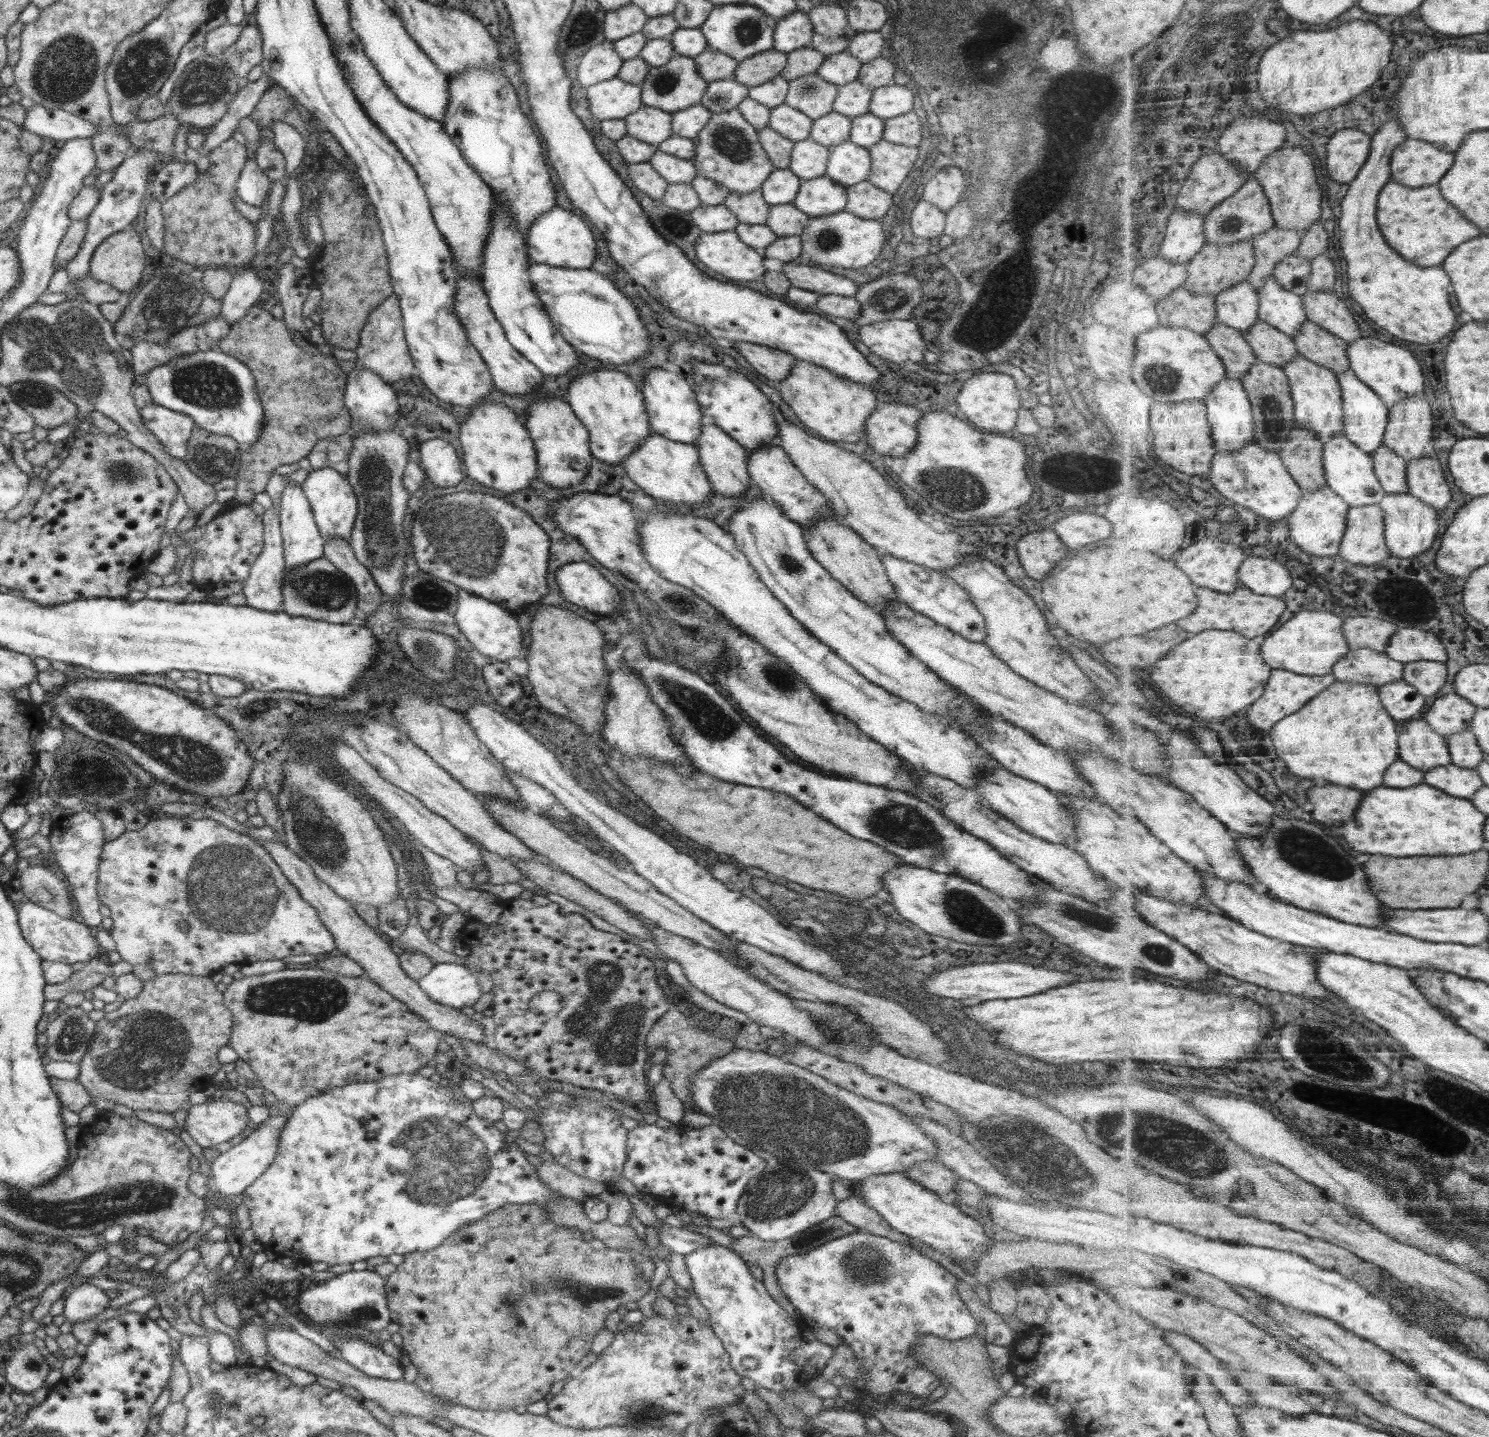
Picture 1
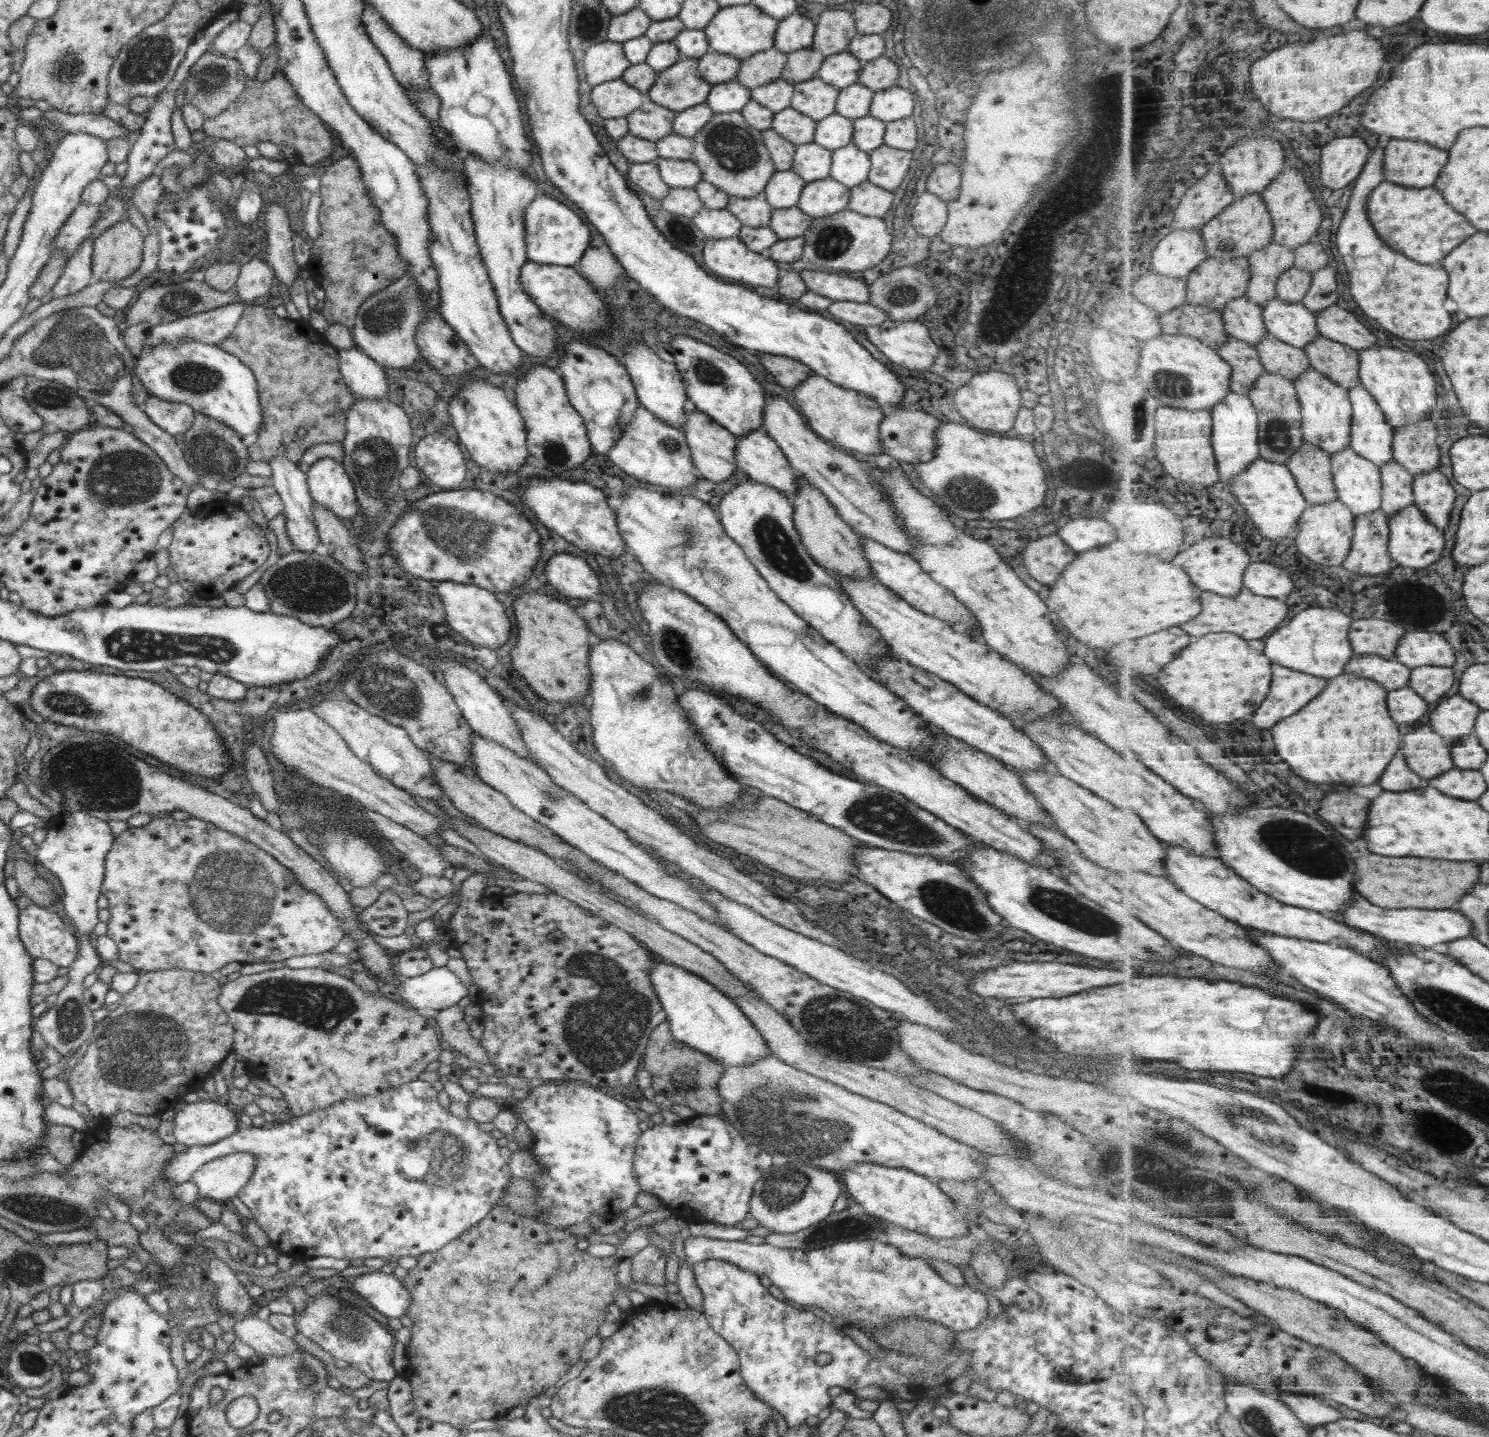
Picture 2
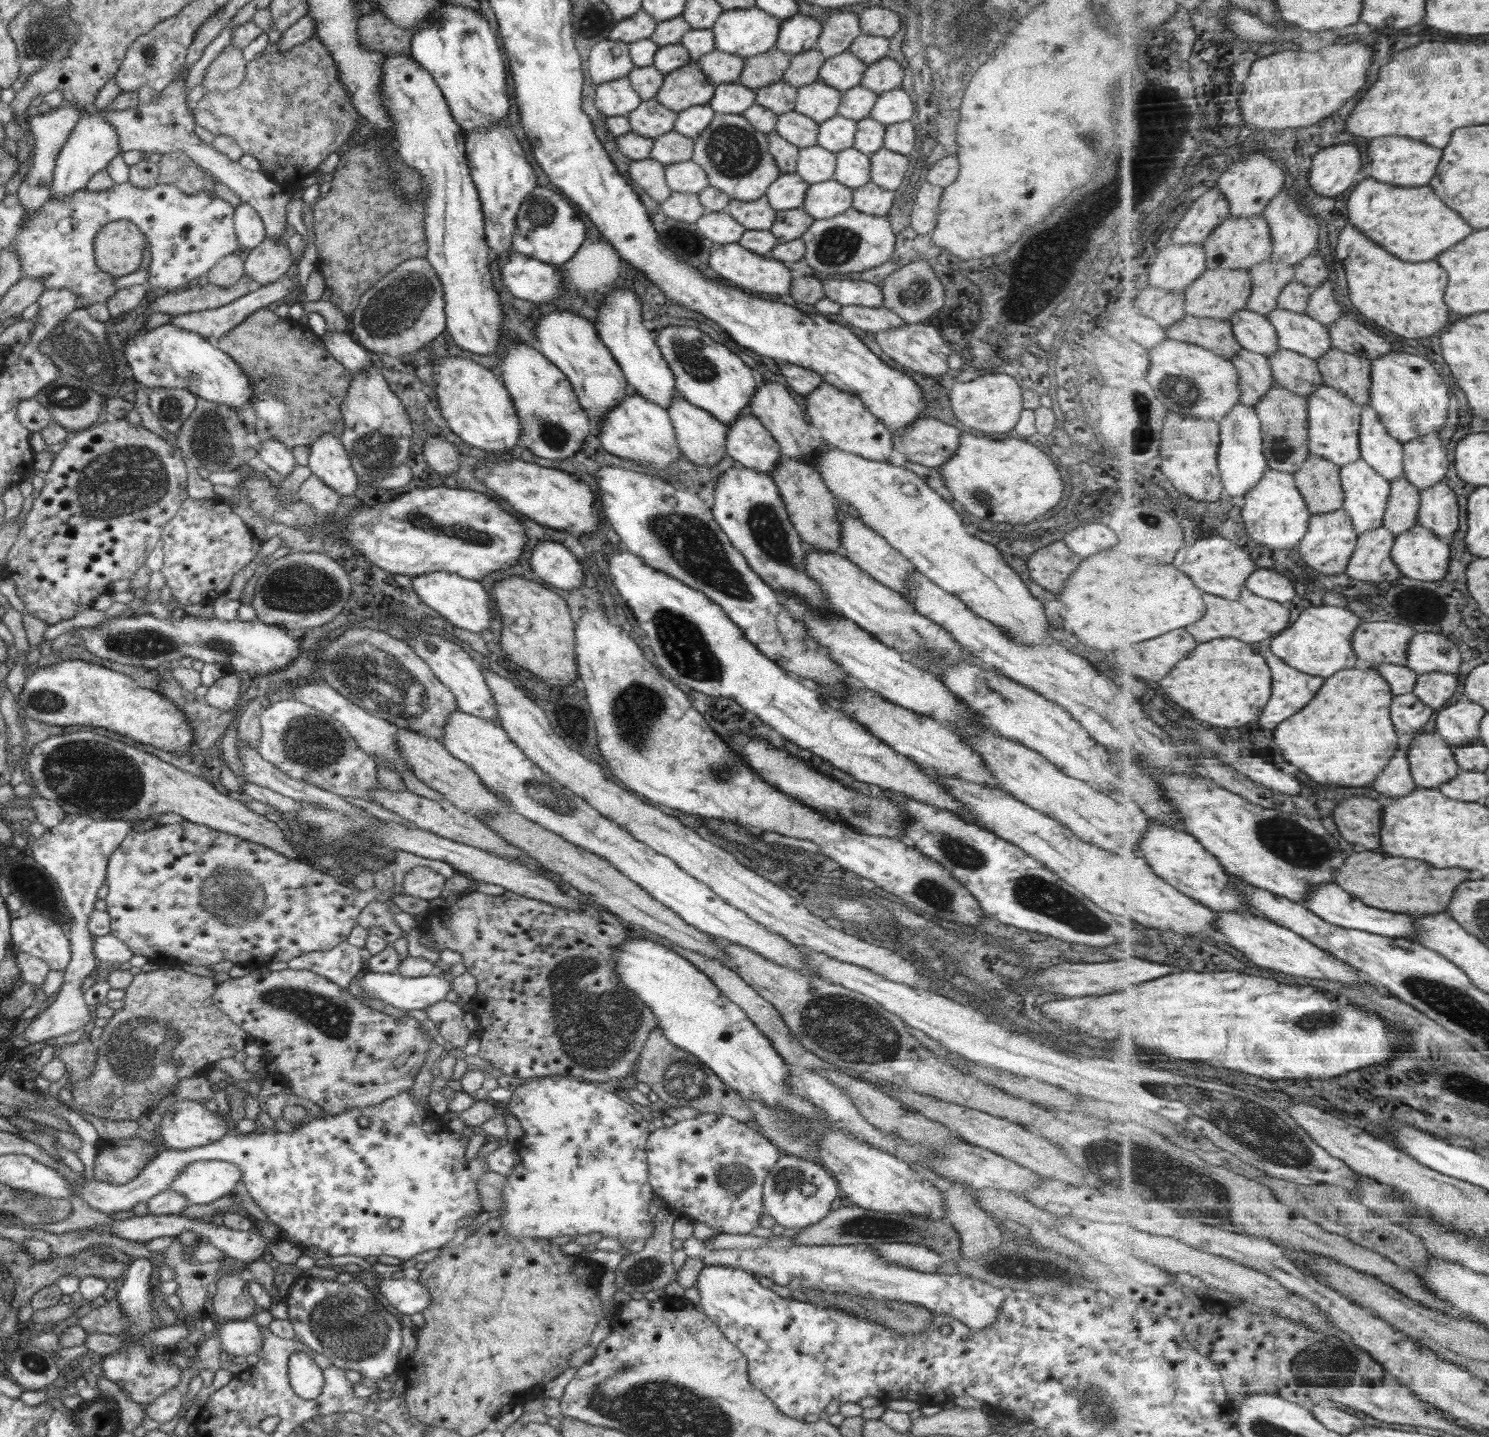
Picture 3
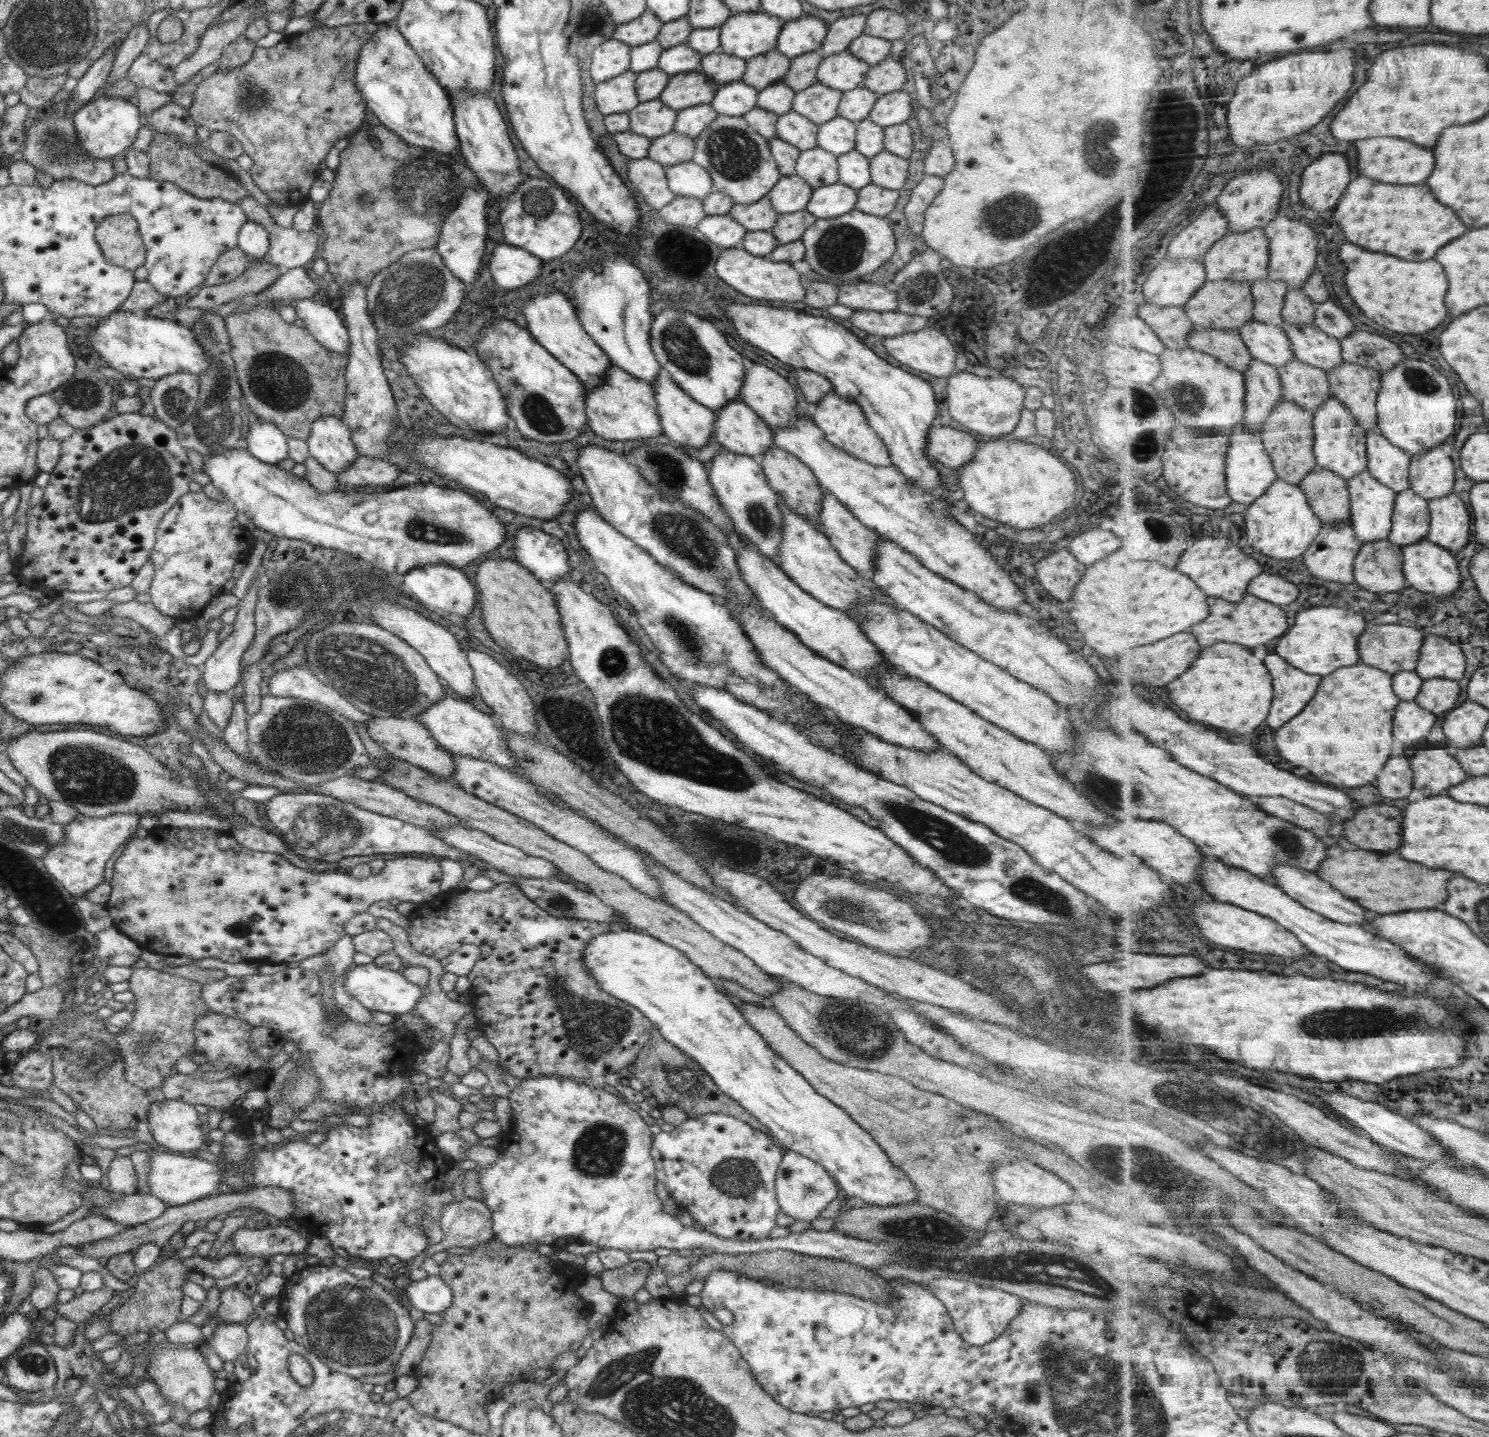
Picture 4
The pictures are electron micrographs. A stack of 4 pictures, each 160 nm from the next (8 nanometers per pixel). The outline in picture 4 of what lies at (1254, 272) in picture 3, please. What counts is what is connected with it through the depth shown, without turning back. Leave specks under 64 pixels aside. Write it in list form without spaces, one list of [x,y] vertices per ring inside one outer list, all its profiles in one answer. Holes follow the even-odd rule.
[[[1270,277],[1260,279],[1253,284],[1255,294],[1255,318],[1258,321],[1282,327],[1285,322],[1283,315],[1290,286],[1286,281],[1275,281]]]

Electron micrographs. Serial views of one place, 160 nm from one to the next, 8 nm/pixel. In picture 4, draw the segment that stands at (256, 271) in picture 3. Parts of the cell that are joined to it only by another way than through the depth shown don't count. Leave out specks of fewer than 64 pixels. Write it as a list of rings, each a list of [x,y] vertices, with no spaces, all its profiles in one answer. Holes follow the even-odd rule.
[[[251,195],[248,198],[240,200],[238,206],[242,208],[242,211],[246,213],[246,217],[251,221],[261,224],[269,234],[269,249],[265,254],[263,260],[253,260],[253,261],[263,261],[271,262],[272,264],[277,264],[284,268],[285,270],[289,268],[302,267],[306,262],[310,262],[316,254],[316,247],[318,246],[318,233],[314,231],[296,231],[296,229],[284,228],[274,222],[274,219],[270,217],[269,213],[254,200]]]

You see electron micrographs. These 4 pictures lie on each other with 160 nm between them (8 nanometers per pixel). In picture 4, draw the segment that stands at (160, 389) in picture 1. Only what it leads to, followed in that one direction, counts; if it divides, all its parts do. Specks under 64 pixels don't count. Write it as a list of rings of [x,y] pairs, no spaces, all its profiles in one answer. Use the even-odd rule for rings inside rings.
[[[117,310],[108,318],[100,319],[94,328],[94,333],[89,335],[91,347],[96,351],[94,357],[100,358],[102,362],[106,363],[106,366],[122,372],[128,378],[150,378],[150,380],[157,381],[159,378],[177,372],[188,372],[199,376],[211,366],[211,356],[202,350],[192,329],[185,328],[174,320],[151,316],[143,317],[127,310]]]

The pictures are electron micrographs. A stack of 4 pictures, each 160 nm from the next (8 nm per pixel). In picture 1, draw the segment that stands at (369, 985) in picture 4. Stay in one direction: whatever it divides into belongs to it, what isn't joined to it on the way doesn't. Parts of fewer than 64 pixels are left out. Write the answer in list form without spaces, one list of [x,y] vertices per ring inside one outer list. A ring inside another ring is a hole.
[[[435,963],[431,971],[417,981],[433,1001],[455,1009],[472,1007],[483,994],[476,976],[459,964]]]

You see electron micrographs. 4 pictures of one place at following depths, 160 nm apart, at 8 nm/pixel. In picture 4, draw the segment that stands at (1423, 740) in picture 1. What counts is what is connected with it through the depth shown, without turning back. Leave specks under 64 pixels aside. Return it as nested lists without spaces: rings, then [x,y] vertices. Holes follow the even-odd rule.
[[[1450,747],[1422,748],[1411,755],[1415,774],[1415,788],[1426,796],[1438,796],[1444,790],[1466,782],[1470,773]]]

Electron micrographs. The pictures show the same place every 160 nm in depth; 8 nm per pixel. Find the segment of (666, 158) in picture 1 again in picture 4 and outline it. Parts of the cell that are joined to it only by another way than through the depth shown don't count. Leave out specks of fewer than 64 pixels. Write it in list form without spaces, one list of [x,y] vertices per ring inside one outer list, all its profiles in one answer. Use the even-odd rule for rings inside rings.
[[[692,161],[665,166],[665,175],[669,189],[678,196],[704,200],[715,190],[706,169]]]

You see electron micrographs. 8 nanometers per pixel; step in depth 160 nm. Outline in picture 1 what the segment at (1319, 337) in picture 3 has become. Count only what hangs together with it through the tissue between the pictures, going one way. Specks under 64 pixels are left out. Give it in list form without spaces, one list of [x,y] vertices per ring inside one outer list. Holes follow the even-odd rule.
[[[1275,274],[1263,284],[1259,293],[1261,319],[1296,337],[1309,320],[1303,296],[1280,284]]]

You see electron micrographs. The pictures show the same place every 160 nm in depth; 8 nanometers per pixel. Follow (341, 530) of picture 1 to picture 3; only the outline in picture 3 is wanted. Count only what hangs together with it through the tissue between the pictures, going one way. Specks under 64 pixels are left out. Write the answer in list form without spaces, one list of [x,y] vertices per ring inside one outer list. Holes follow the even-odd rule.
[[[327,432],[310,445],[309,469],[311,474],[315,474],[341,497],[354,494],[359,487],[344,445],[339,441],[339,437]]]

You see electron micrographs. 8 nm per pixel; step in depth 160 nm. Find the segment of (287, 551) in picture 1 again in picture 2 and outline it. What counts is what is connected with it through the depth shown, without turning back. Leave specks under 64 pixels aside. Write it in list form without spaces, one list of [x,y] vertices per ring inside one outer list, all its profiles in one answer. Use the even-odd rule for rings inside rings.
[[[275,456],[268,463],[273,472],[269,482],[280,495],[280,500],[283,500],[283,514],[286,516],[286,532],[295,548],[294,550],[302,553],[315,552],[316,547],[320,544],[320,539],[318,538],[317,528],[314,524],[314,515],[312,512],[313,500],[309,493],[307,473],[298,468],[299,463],[294,463],[285,458],[285,456]]]

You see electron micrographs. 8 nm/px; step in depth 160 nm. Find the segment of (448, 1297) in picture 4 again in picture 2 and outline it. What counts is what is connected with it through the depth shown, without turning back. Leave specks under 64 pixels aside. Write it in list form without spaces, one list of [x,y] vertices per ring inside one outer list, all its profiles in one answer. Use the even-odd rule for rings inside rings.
[[[374,1271],[351,1277],[350,1280],[351,1290],[387,1318],[398,1320],[408,1313],[412,1298],[408,1289],[393,1274]]]

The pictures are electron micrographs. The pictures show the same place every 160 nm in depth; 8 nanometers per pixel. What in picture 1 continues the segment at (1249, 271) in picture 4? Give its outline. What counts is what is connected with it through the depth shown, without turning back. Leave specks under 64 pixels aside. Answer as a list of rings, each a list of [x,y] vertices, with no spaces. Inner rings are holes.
[[[1256,178],[1250,179],[1234,196],[1220,203],[1206,217],[1208,243],[1229,245],[1254,239],[1270,231],[1277,225],[1272,208],[1264,185]]]

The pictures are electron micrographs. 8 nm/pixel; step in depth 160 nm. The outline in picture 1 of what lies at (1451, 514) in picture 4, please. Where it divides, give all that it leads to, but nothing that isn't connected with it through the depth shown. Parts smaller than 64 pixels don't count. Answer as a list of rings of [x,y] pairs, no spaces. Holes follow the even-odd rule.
[[[1432,455],[1409,461],[1409,487],[1410,493],[1419,496],[1440,512],[1454,496],[1454,492],[1450,493],[1450,482],[1440,458]]]

